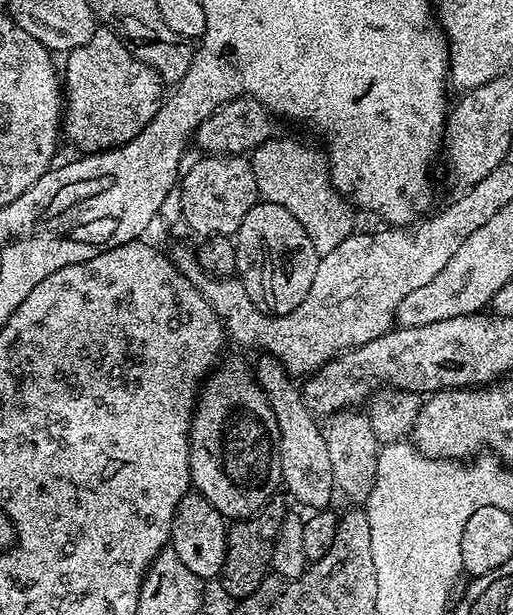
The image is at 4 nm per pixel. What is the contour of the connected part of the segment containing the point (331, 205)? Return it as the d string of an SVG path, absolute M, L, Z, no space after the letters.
M275 137L269 143L263 143L249 156L252 173L256 173L258 194L265 202L288 209L288 213L292 213L292 217L300 221L304 233L308 233L308 241L312 241L319 256L332 253L332 249L336 249L340 241L355 234L355 212L351 204L338 194L330 178L328 164L319 152L317 155L306 147L286 151L280 139Z

